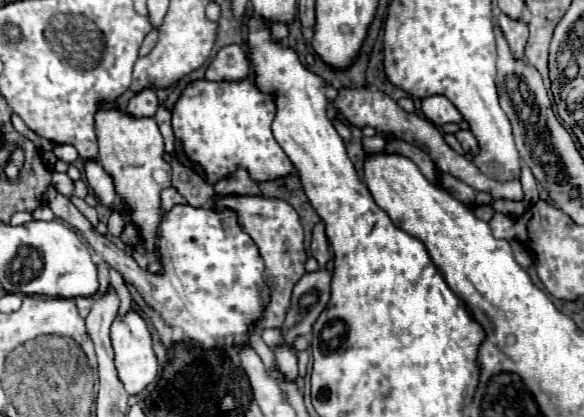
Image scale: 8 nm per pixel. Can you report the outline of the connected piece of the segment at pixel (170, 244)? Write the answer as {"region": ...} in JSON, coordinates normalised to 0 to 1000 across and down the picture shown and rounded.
{"region":[[[84,444],[77,458],[77,487],[94,520],[135,549],[156,592],[193,645],[200,645],[214,674],[235,688],[245,717],[279,760],[279,770],[293,784],[310,784],[324,818],[351,837],[372,832],[375,823],[385,823],[385,837],[423,823],[426,784],[454,741],[457,698],[447,669],[450,621],[443,616],[433,573],[406,540],[406,516],[399,506],[372,511],[365,501],[334,501],[327,492],[300,492],[293,506],[286,506],[276,525],[267,583],[279,659],[262,659],[245,650],[217,602],[170,564],[125,496],[125,487],[98,463],[91,444]]]}

